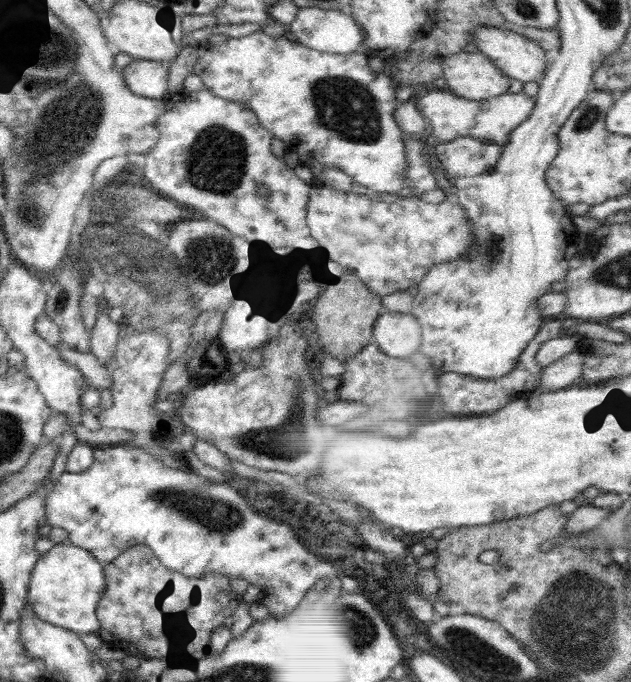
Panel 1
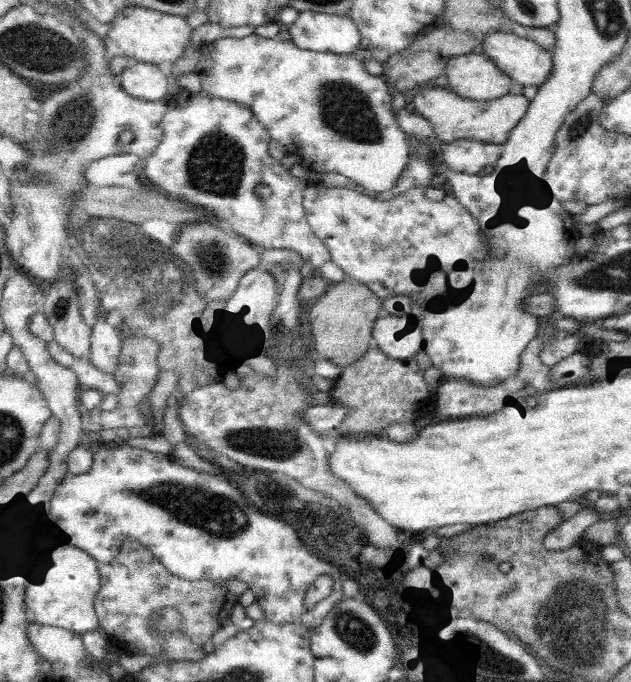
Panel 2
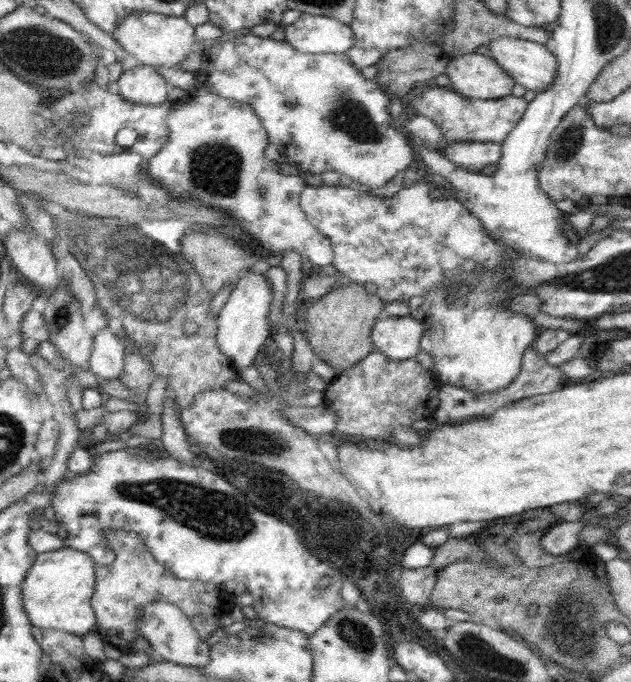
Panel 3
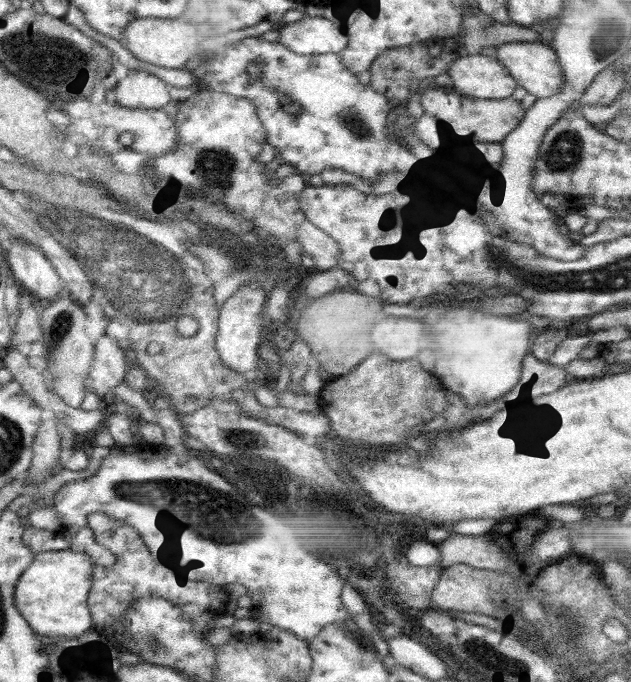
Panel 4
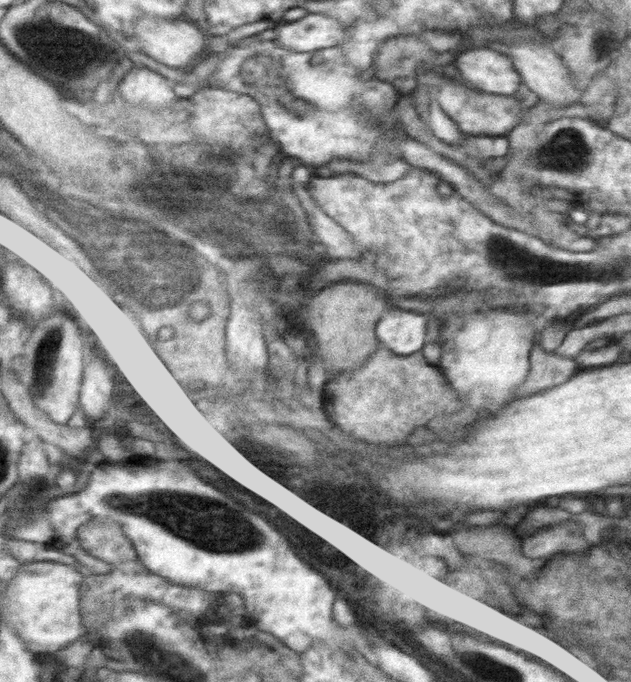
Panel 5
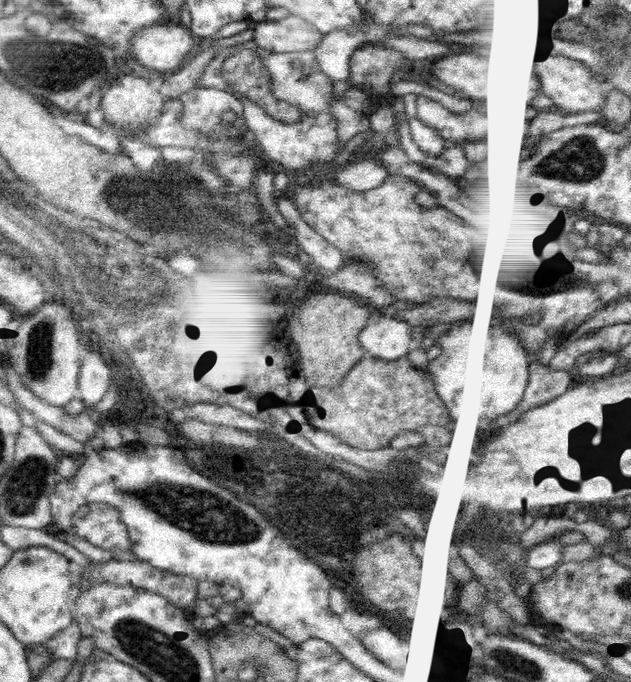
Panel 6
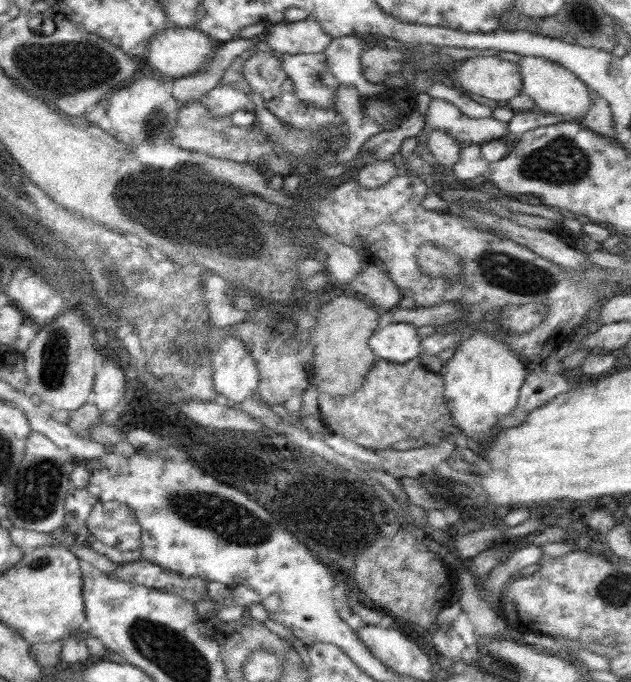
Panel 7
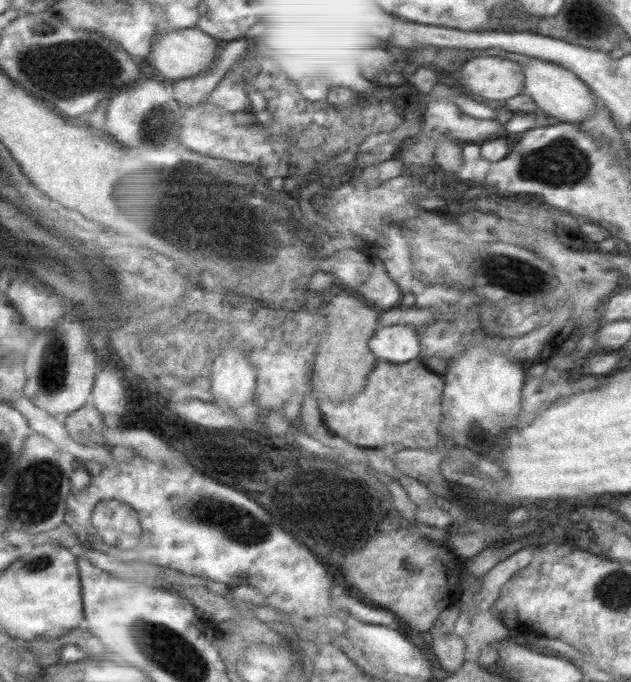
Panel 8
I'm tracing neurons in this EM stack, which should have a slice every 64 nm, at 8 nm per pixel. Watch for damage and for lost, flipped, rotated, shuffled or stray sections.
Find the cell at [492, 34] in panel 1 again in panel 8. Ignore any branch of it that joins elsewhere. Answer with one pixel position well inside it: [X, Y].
[561, 95]

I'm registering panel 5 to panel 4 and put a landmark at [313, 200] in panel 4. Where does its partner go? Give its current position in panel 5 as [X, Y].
[321, 190]

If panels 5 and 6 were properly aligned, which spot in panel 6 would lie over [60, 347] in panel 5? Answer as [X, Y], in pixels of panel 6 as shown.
[54, 331]

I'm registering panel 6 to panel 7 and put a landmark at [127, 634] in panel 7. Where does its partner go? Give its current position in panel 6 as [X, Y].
[113, 632]

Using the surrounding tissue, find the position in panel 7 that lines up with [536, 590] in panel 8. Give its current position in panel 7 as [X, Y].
[536, 590]

